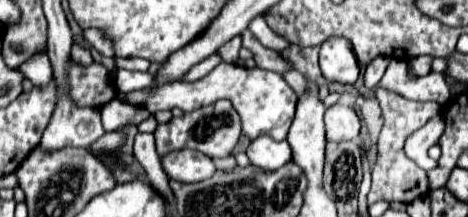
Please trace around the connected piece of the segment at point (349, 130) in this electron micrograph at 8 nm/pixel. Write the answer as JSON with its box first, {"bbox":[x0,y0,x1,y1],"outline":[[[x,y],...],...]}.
{"bbox":[324,104,360,142],"outline":[[[334,104],[326,108],[324,124],[326,124],[326,140],[330,142],[354,140],[360,134],[358,114],[354,112],[354,108],[348,108],[344,104]]]}

